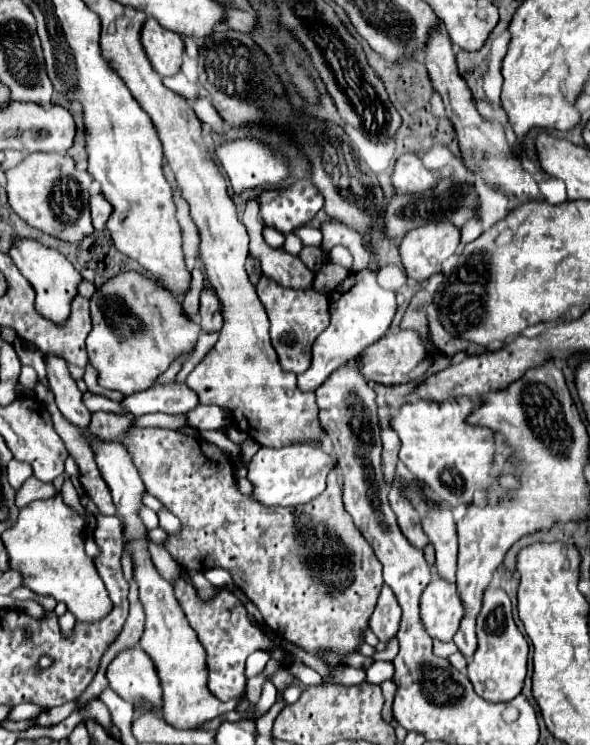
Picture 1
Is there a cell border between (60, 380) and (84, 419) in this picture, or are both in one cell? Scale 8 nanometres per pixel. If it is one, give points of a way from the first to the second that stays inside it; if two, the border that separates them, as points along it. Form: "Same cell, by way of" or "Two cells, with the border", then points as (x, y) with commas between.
Same cell, by way of (74, 416)

